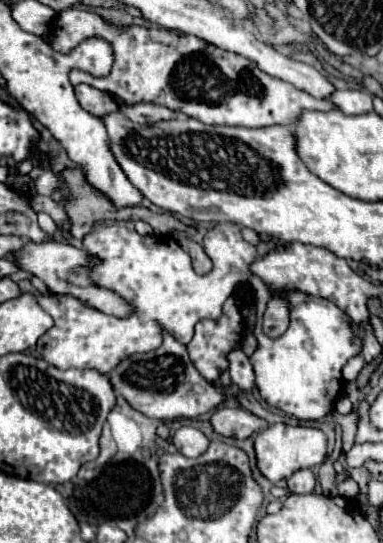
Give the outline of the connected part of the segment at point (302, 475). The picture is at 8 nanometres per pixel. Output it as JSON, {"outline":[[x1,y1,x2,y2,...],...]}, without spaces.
{"outline":[[297,470,287,478,287,488,291,494,313,494,315,476,311,470]]}

